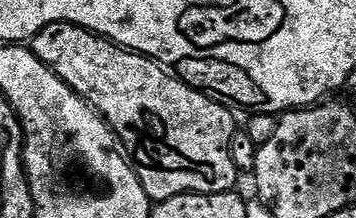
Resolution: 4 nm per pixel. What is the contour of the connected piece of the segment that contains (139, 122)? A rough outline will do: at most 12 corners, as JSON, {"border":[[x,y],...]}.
{"border":[[71,23],[32,50],[151,201],[235,190],[235,112]]}

